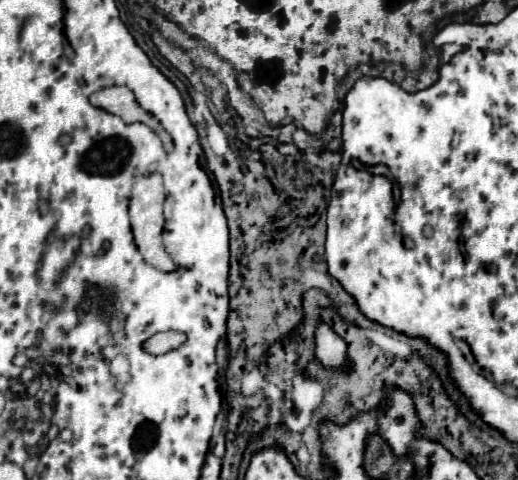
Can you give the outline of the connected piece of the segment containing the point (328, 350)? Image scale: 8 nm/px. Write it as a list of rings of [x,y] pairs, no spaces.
[[[321,324],[317,328],[315,342],[317,342],[317,356],[321,358],[323,364],[329,364],[329,366],[343,366],[345,364],[347,344],[329,326]]]

